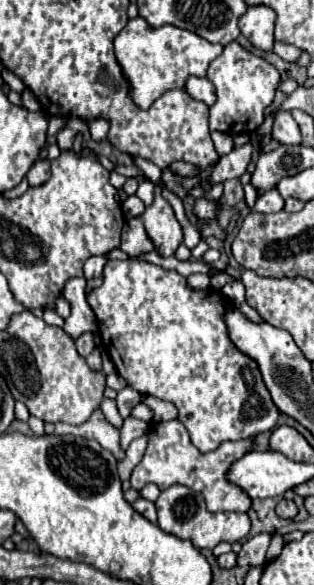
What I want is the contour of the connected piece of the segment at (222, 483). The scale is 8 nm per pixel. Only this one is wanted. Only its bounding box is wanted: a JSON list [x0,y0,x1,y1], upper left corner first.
[130,419,252,511]

